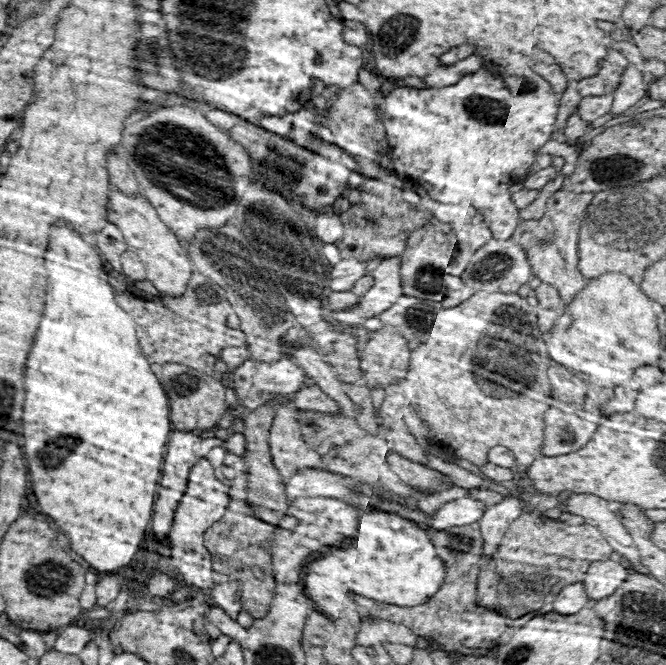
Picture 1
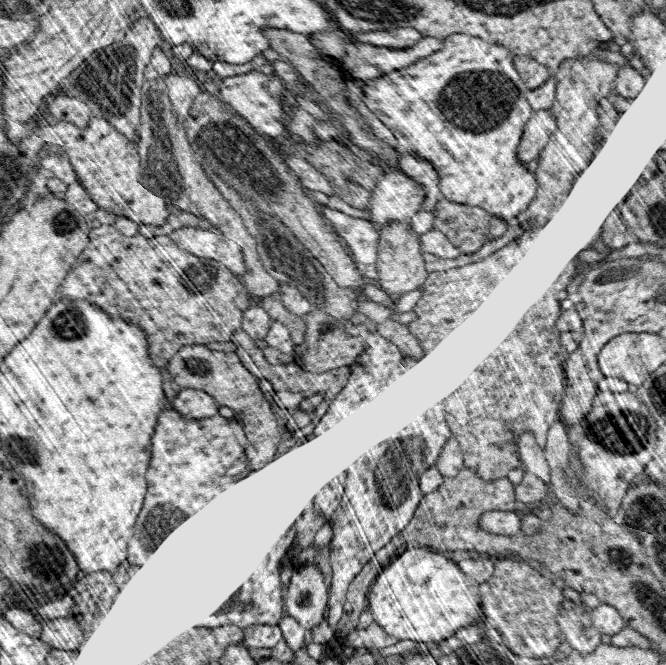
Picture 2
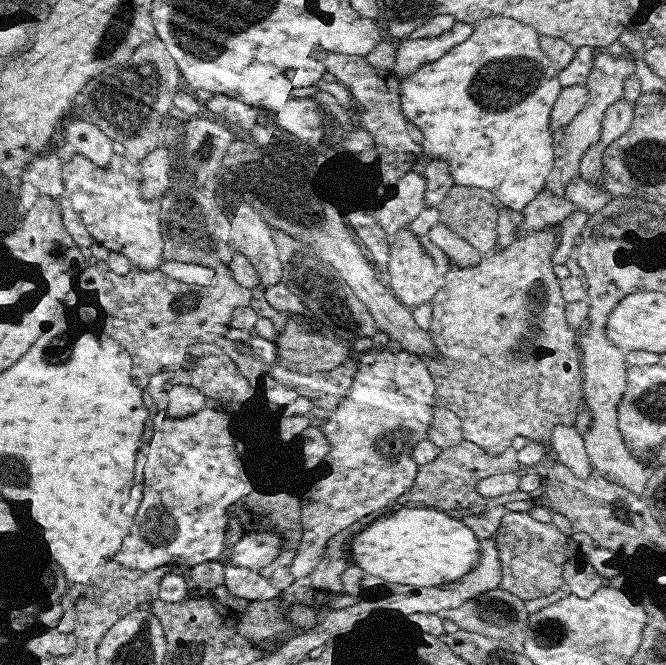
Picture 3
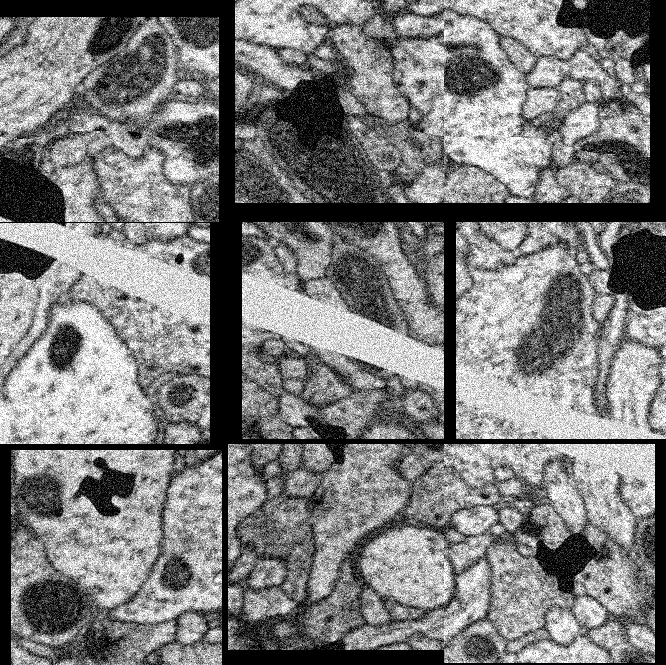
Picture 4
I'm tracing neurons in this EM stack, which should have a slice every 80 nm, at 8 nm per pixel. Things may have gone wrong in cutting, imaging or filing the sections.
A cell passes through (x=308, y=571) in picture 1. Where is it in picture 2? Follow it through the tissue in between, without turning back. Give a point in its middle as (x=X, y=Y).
(x=416, y=596)

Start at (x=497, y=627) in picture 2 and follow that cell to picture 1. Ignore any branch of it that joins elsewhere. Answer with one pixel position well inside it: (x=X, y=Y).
(x=538, y=558)

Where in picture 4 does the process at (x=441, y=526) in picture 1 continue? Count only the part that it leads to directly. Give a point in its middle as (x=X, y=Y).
(x=477, y=521)

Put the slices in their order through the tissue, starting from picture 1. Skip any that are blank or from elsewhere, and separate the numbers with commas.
1, 4, 3, 2

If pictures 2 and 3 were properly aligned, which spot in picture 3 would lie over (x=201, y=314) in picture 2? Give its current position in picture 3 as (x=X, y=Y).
(x=180, y=337)

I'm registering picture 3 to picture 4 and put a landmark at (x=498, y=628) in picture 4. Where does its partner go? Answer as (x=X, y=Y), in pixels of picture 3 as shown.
(x=514, y=591)

